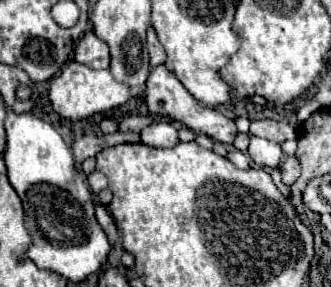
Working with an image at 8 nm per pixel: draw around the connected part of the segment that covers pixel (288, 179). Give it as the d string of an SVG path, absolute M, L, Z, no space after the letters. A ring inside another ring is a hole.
M287 157L285 163L281 165L281 179L285 185L293 185L299 179L301 171L299 171L299 161L295 157Z

